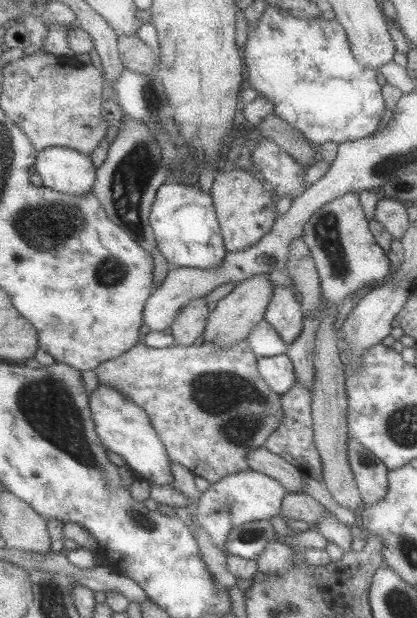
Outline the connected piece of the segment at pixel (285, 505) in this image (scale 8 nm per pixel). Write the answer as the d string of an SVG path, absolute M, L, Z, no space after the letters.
M287 492L283 497L279 514L282 514L284 518L294 518L309 524L318 524L321 517L331 515L331 512L308 494Z

